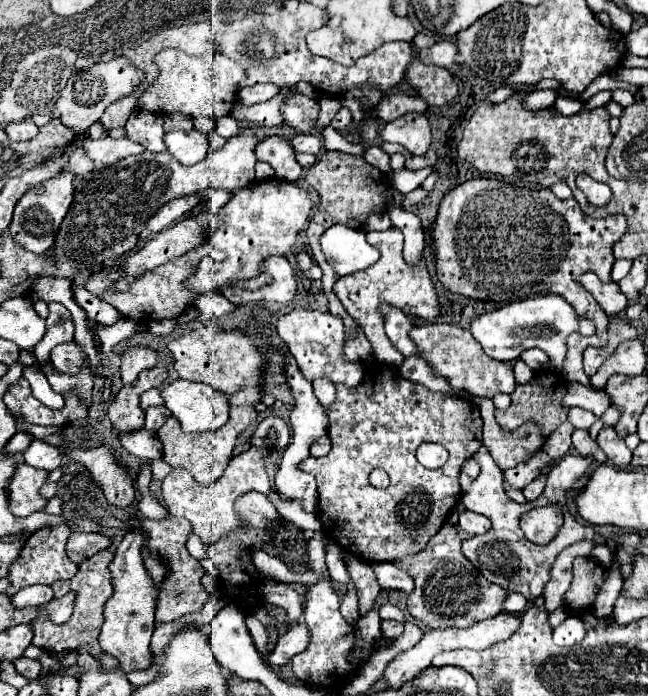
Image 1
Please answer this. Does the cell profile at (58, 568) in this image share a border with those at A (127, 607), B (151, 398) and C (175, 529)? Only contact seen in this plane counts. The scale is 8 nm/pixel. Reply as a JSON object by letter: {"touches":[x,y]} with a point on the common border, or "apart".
{"A":"apart","B":"apart","C":"apart"}

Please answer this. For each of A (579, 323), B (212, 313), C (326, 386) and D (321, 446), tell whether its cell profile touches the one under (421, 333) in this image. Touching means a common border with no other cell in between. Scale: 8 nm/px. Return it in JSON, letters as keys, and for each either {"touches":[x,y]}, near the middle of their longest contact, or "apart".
{"A":{"touches":[485,351]},"B":"apart","C":"apart","D":"apart"}

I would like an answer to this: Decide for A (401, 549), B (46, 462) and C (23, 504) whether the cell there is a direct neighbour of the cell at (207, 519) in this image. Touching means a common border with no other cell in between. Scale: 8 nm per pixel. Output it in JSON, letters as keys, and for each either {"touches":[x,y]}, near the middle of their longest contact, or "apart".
{"A":{"touches":[321,522]},"B":"apart","C":"apart"}

